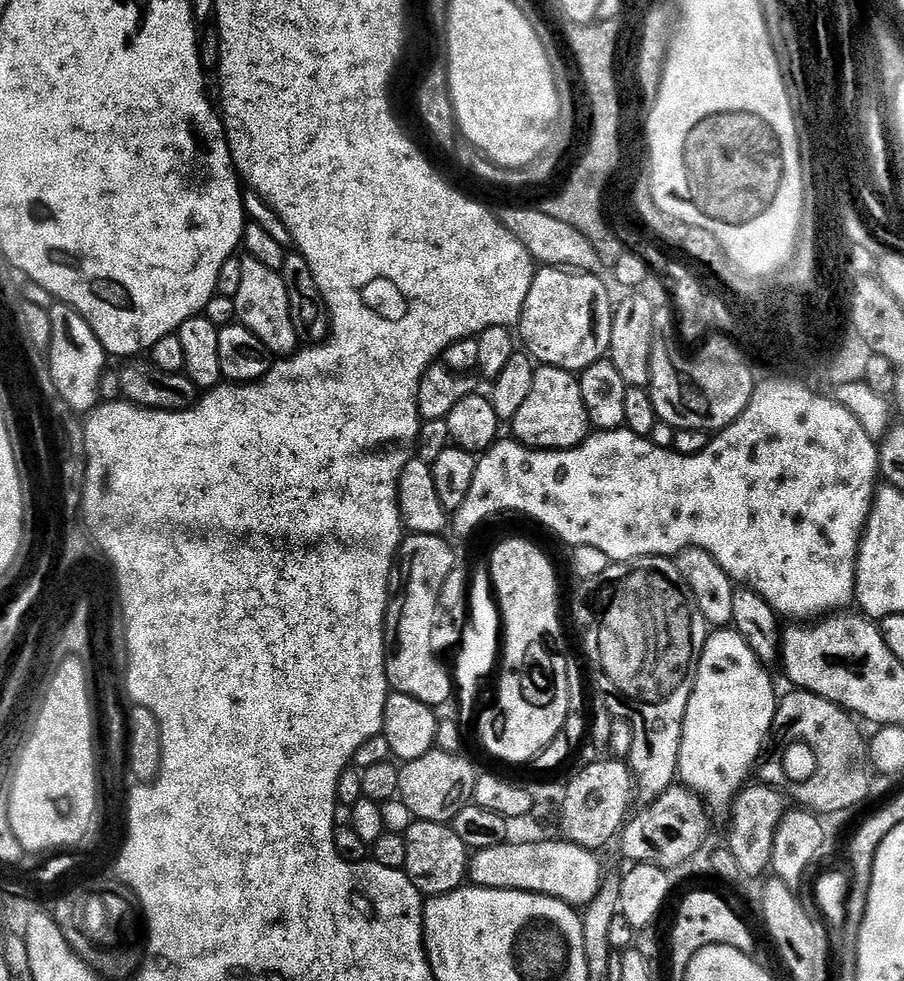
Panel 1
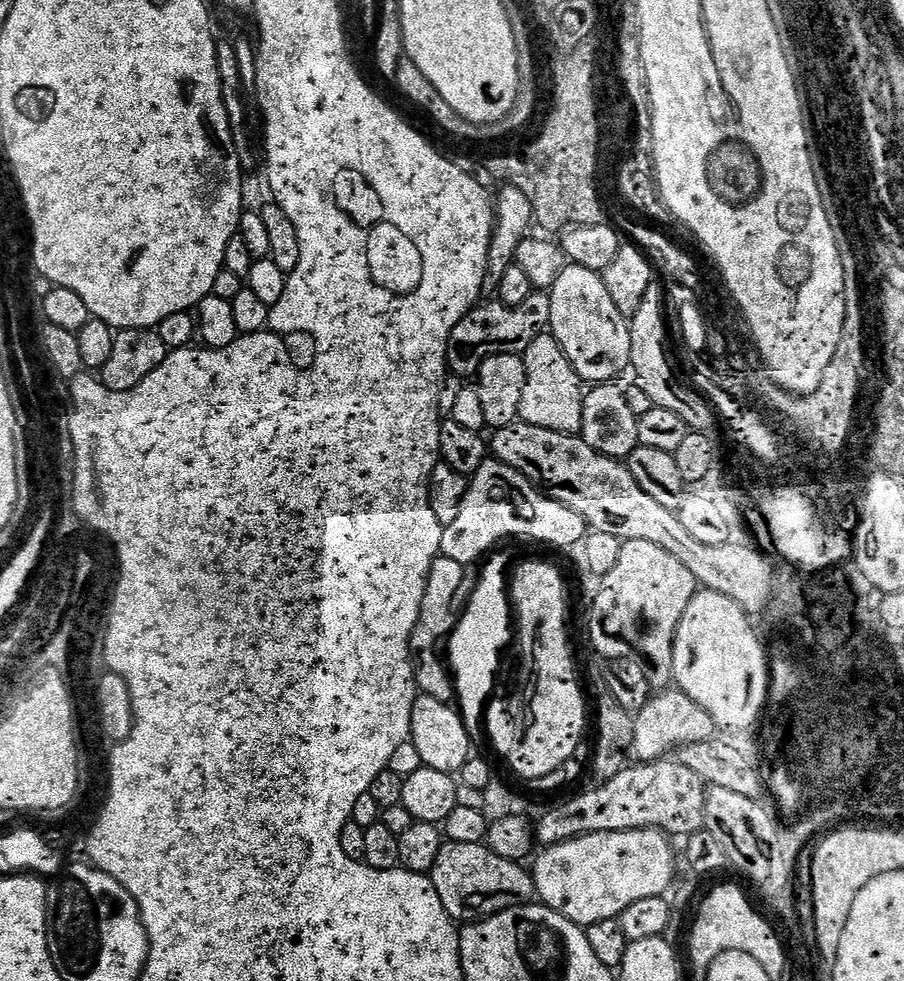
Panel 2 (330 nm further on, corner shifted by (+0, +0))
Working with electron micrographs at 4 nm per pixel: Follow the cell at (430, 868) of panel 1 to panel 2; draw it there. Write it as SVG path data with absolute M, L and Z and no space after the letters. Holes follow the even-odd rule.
M448 840L442 846L442 850L438 850L438 862L434 862L430 875L434 890L438 890L438 898L442 898L442 906L449 917L456 922L475 922L507 908L533 903L536 896L536 883L532 881L531 871L524 867L523 863L498 858L498 854L494 854L494 850L490 850L487 843L471 844Z

